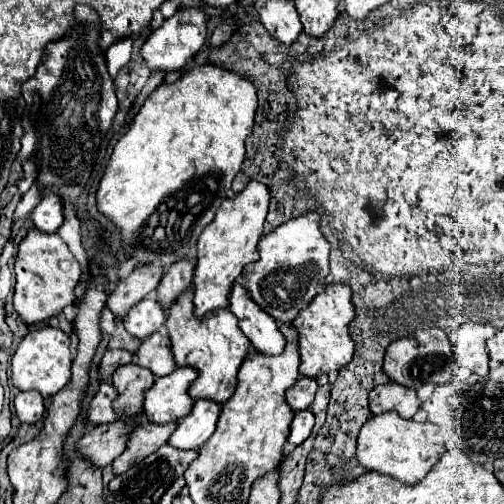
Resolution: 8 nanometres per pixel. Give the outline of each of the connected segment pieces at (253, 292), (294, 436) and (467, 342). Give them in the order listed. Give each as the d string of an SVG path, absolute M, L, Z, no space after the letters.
M309 212L293 218L261 238L257 244L259 260L241 274L241 286L259 308L277 320L277 324L291 324L311 298L321 292L321 284L329 274L329 250L331 246L319 230L319 214Z
M301 410L301 412L297 412L297 414L293 416L287 442L293 444L293 446L303 444L303 442L309 438L311 428L313 428L313 412L311 412L311 410Z
M467 322L461 324L459 330L455 334L451 334L451 342L453 342L453 354L455 354L455 362L459 366L469 368L471 372L485 376L489 372L489 354L487 354L487 346L485 342L497 332L497 328L489 326L489 324L475 324L475 322Z

